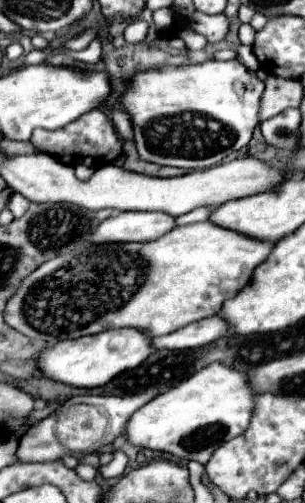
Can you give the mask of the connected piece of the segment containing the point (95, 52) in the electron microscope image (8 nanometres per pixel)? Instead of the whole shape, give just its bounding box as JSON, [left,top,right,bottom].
[66,37,101,64]

